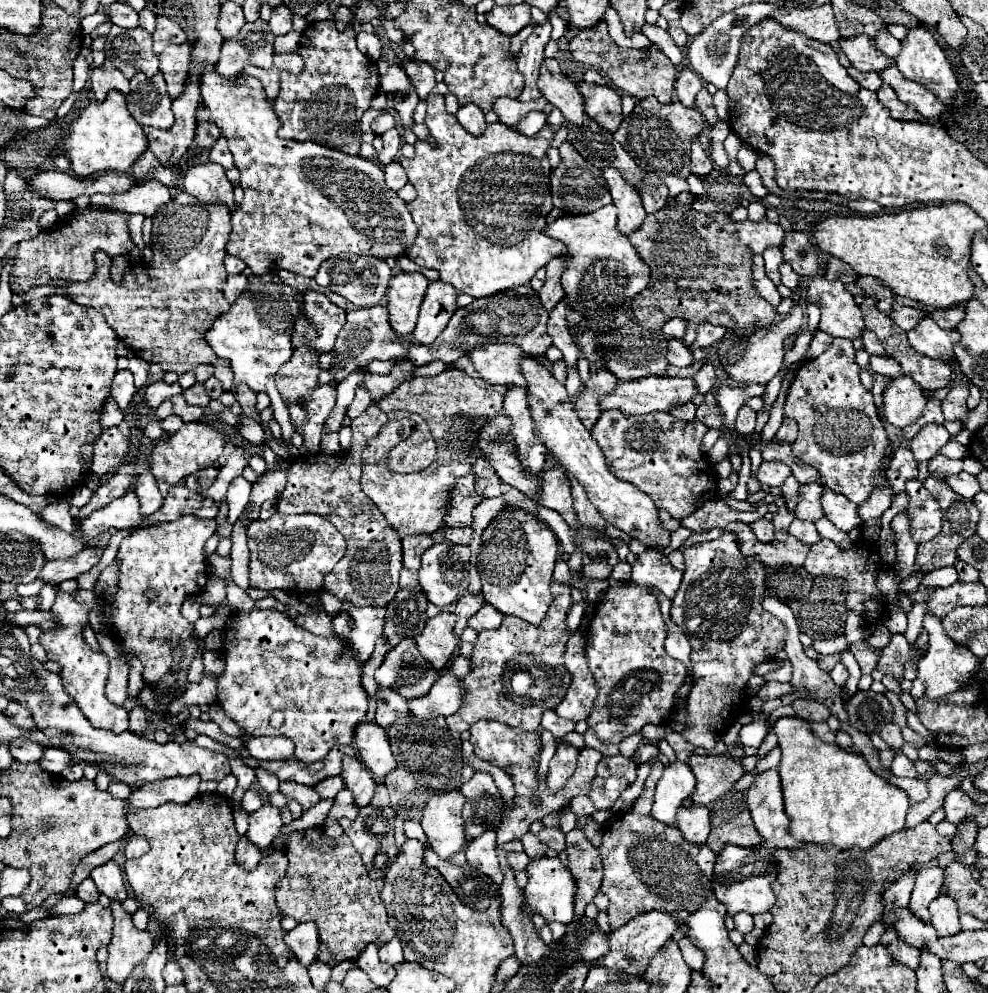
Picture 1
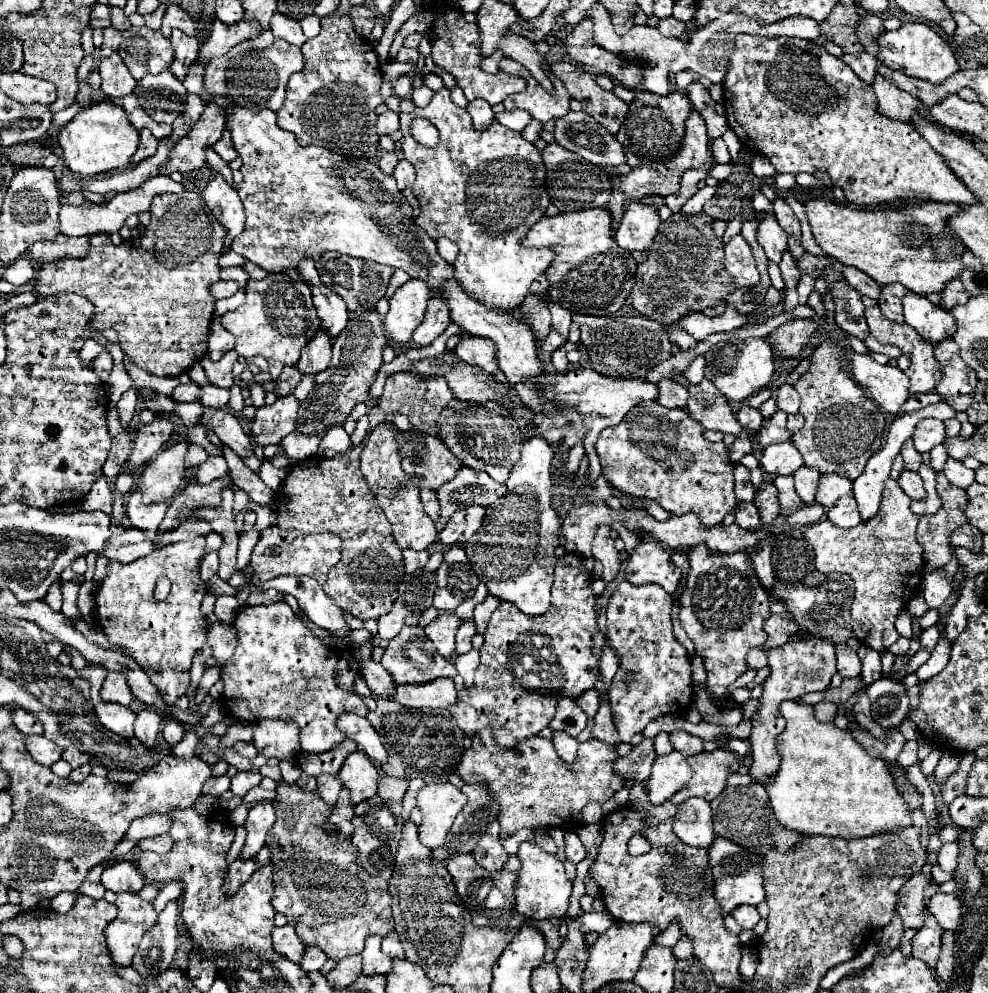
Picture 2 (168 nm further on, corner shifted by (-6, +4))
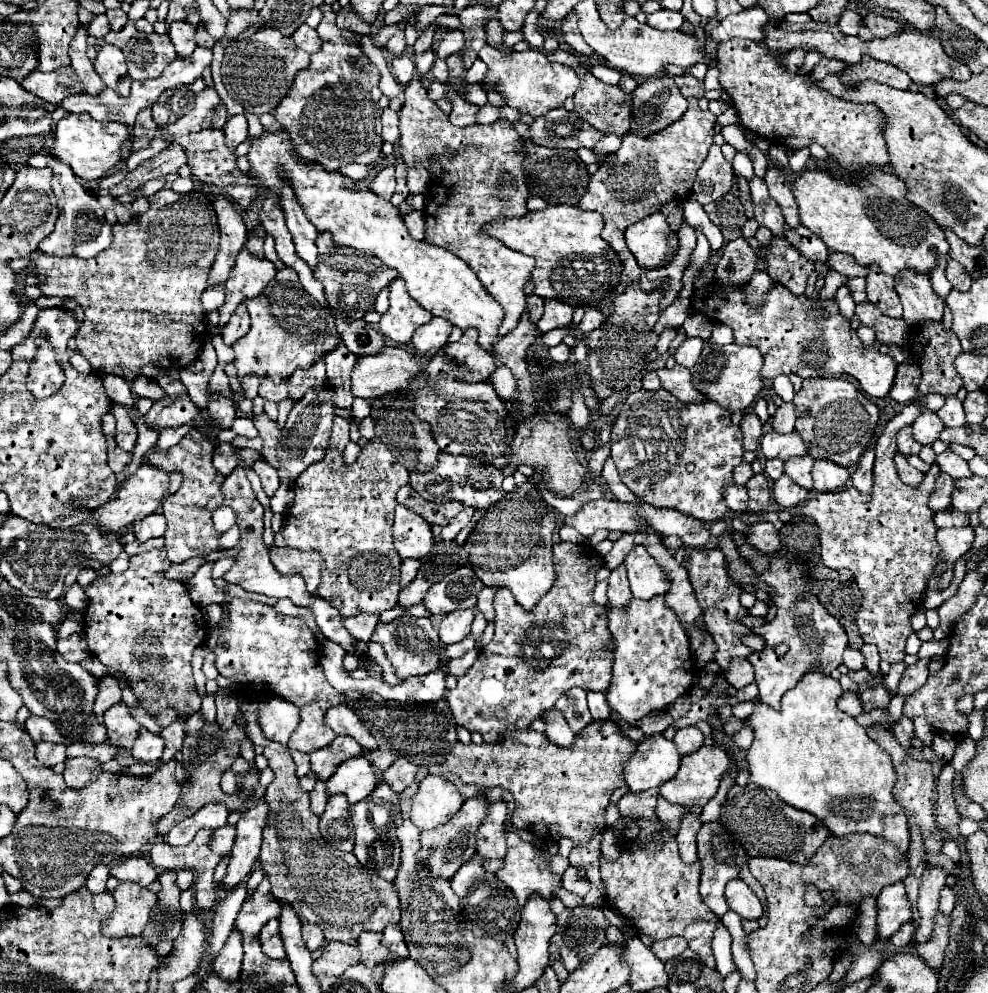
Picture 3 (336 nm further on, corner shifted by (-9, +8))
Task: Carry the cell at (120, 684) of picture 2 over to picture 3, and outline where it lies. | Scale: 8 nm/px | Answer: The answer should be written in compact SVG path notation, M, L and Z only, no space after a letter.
M104 677L98 681L98 695L94 701L94 715L98 717L98 721L102 721L102 715L106 713L106 709L110 709L112 705L122 701L122 689L118 685L118 681L114 677Z

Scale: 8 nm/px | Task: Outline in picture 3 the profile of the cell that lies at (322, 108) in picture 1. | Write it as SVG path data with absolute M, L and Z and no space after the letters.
M332 9L324 11L324 19L316 31L322 39L320 51L312 53L308 69L296 73L288 95L272 115L290 133L296 153L312 163L316 161L328 171L346 163L374 163L382 153L382 109L378 107L378 99L382 97L382 91L378 89L380 71L374 65L364 65L364 71L352 67L350 59L364 59L366 63L370 63L370 59L356 43L358 35L336 27Z

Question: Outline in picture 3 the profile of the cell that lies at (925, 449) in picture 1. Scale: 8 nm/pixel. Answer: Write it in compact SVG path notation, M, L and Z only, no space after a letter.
M922 411L916 417L916 421L912 423L914 437L922 445L932 445L940 437L942 429L944 429L944 423L940 421L940 417L934 411Z

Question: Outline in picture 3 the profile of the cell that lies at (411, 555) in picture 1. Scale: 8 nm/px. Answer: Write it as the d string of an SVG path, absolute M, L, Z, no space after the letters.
M402 561L402 567L400 567L400 589L404 589L418 573L418 567L420 567L420 561Z

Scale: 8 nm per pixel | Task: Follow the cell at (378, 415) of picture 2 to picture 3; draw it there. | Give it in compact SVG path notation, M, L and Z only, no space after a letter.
M374 437L372 443L368 443L364 449L360 451L360 457L354 465L346 465L342 461L342 451L340 449L326 449L326 457L320 461L320 463L314 463L310 465L308 471L304 471L304 475L300 475L292 489L294 489L294 501L292 501L292 507L288 509L286 513L286 527L282 531L288 547L294 547L294 549L300 549L300 551L316 551L316 553L322 553L322 559L324 559L324 567L322 567L322 581L316 589L318 597L322 597L324 601L328 601L330 605L334 605L344 617L352 617L352 615L358 615L358 613L382 613L386 609L392 609L398 601L398 593L400 593L400 557L392 545L392 521L394 521L395 508L397 506L396 502L396 493L398 490L405 486L409 485L410 476L409 471L401 465L396 459L392 456L386 445L380 443L380 440L377 437Z

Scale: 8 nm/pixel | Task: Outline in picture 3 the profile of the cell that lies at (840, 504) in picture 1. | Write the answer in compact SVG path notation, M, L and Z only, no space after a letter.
M820 457L814 459L812 481L814 481L816 491L828 493L828 491L842 489L848 479L850 479L850 471L846 467L840 467L840 465L826 461L826 459L820 459Z

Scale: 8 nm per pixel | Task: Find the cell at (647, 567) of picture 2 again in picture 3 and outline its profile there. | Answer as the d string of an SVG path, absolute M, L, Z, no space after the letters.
M638 545L624 561L626 567L626 577L630 581L632 595L636 599L652 599L656 595L664 595L666 589L670 587L666 573L658 567L658 563Z

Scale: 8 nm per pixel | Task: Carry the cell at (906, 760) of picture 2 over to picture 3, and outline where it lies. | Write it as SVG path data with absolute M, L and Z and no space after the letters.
M900 717L900 721L894 725L894 729L892 729L892 733L896 735L896 739L898 739L898 743L904 747L904 749L908 749L912 743L912 737L914 737L914 725L912 725L912 719L910 717Z

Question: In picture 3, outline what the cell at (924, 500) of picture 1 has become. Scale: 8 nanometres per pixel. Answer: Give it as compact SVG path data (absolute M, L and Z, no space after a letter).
M896 453L894 461L896 461L898 475L900 475L900 479L902 479L904 483L908 483L908 485L918 485L918 483L922 481L924 475L922 475L918 469L914 469L914 467L906 461L906 457L904 457L902 453Z

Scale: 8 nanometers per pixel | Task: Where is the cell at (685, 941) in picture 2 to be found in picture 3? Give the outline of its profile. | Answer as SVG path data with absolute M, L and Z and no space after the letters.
M670 937L670 939L664 939L664 941L654 941L652 943L654 955L658 955L662 961L678 957L686 947L688 947L688 943L682 937Z

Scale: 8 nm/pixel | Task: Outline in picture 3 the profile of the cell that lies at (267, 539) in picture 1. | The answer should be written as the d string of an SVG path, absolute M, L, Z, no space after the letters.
M272 547L270 549L272 565L282 575L296 575L302 573L310 593L316 591L320 583L320 569L322 569L322 555L312 551L298 551L290 547Z

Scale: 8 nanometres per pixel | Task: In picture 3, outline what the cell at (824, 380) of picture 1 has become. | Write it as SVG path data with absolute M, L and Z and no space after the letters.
M822 377L806 379L802 391L794 395L792 405L796 407L796 431L804 439L810 457L824 457L842 467L854 467L864 451L874 445L874 429L878 425L878 407L864 397L846 379Z

